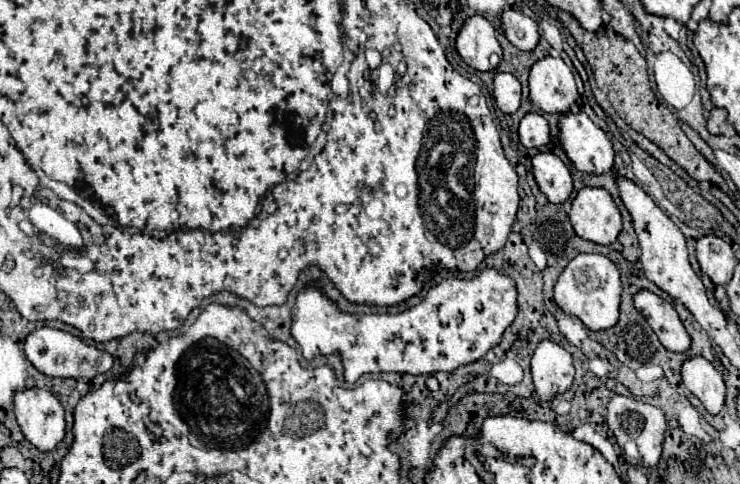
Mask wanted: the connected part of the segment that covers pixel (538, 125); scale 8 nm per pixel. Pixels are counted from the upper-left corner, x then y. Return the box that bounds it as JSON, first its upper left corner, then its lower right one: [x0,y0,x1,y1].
[518,114,550,148]

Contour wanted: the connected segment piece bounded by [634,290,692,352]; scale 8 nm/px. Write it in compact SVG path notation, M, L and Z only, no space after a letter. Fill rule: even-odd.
M642 290L642 292L638 292L638 296L634 296L634 306L638 308L638 312L642 312L642 316L646 318L650 328L656 332L658 340L662 342L662 346L666 350L672 350L672 352L690 350L692 340L690 340L678 312L674 310L674 306L670 302L656 296L654 292Z

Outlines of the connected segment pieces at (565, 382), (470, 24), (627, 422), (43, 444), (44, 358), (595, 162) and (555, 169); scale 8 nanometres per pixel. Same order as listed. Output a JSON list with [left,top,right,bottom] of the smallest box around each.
[[532,340,574,400],[456,16,502,72],[606,396,666,468],[14,388,66,452],[24,326,114,378],[560,112,614,174],[532,152,574,204]]

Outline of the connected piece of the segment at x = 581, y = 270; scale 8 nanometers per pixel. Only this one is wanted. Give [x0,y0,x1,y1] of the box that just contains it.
[554,254,622,332]

